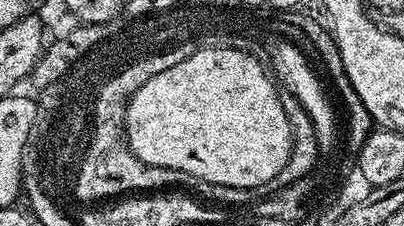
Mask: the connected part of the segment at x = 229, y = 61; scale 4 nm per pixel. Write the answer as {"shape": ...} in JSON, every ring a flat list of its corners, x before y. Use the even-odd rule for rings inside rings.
{"shape":[[211,46,198,49,196,53,191,54,190,58,185,58,182,62,162,70,162,74,154,74,154,78,150,78,150,82,143,84,130,98,128,109,124,115,124,135,128,138,128,145,132,153,150,166,182,170,193,176,196,181,205,180,211,184,234,186,235,188,257,188,270,182,274,178,274,174,278,174,278,170,282,170,282,166,286,166,286,162,290,158,292,127,280,101,277,81,270,75,269,69,260,63,262,63,261,57,252,56,251,53,244,52,242,49]]}

